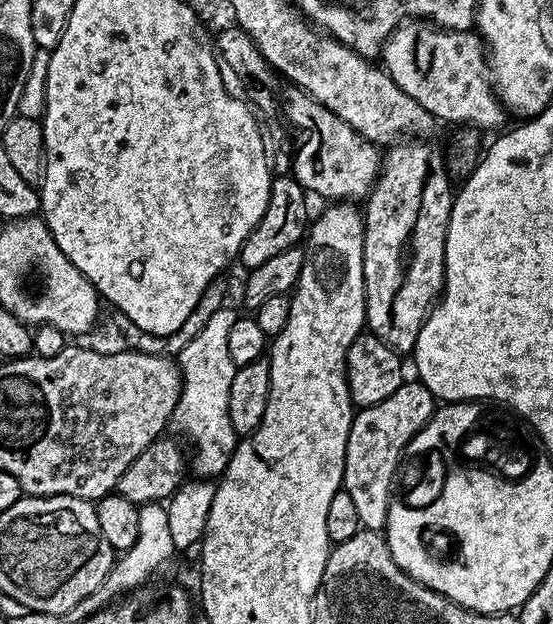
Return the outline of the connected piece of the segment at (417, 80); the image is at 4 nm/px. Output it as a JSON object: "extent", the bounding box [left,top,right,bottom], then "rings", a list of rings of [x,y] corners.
{"extent":[380,20,507,131],"rings":[[[410,20],[390,35],[382,47],[380,58],[392,81],[408,96],[412,96],[412,100],[419,102],[429,114],[434,115],[435,119],[442,121],[443,118],[446,122],[458,122],[454,124],[469,124],[485,131],[484,129],[490,130],[493,126],[500,125],[506,118],[507,111],[488,73],[488,58],[484,53],[484,43],[477,33],[470,30],[443,30],[422,20]]]}

